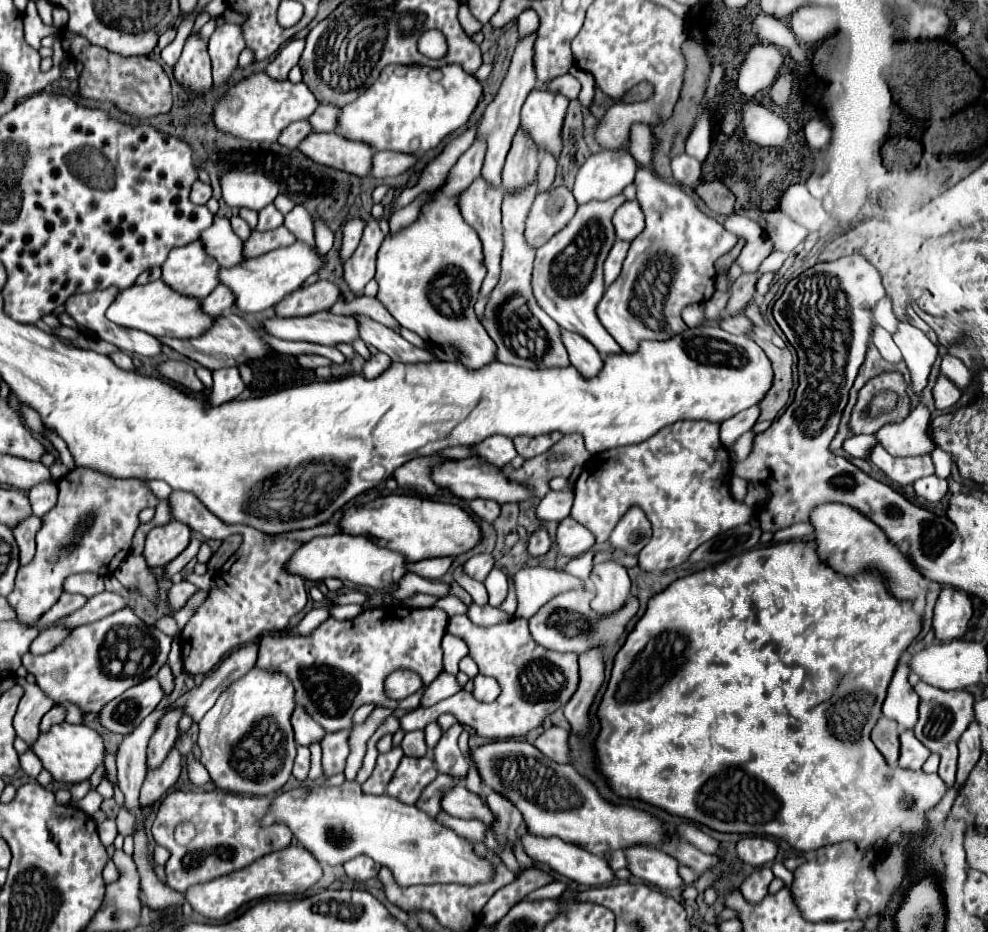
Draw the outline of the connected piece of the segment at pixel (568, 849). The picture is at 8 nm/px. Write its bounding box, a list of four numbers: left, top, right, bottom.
[522,835,616,887]

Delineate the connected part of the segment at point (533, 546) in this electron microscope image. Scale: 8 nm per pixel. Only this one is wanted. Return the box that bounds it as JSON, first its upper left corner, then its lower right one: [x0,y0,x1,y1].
[528,527,552,557]

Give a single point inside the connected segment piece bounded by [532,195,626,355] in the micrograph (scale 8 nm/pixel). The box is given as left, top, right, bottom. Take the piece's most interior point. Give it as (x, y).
(568, 282)

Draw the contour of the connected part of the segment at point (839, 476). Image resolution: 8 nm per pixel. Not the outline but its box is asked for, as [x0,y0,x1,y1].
[734,255,972,591]

